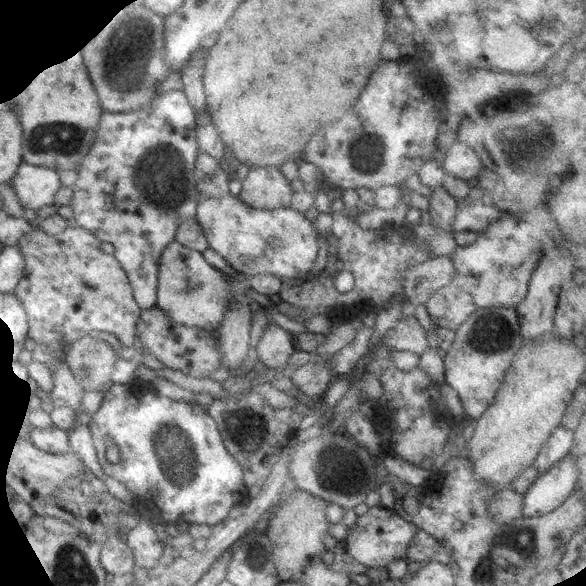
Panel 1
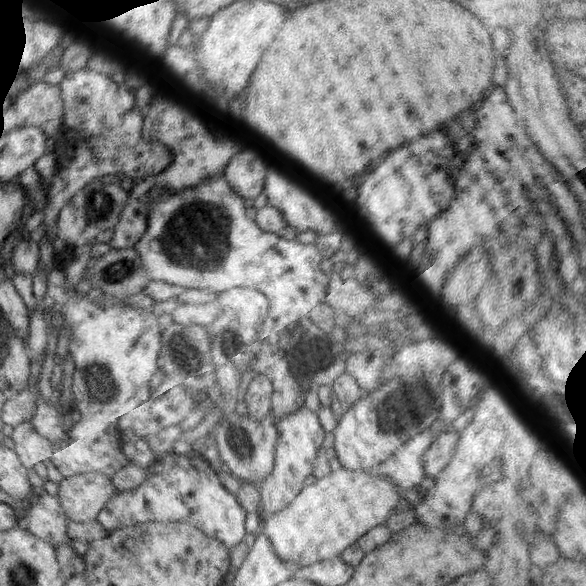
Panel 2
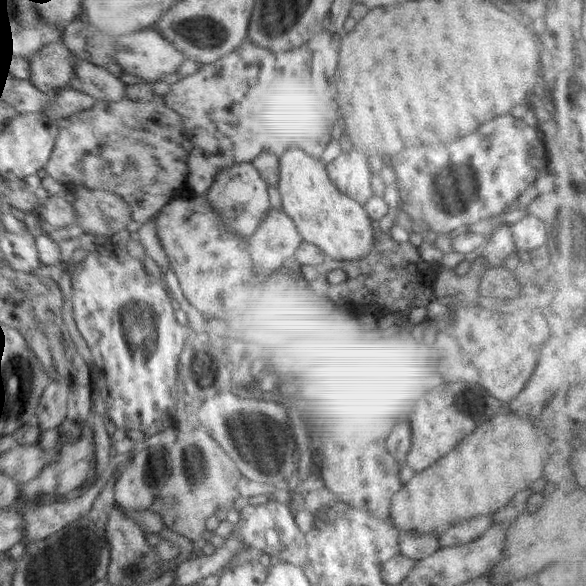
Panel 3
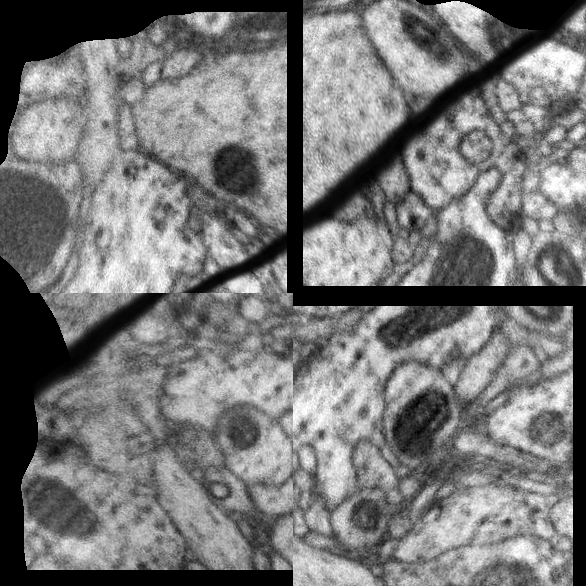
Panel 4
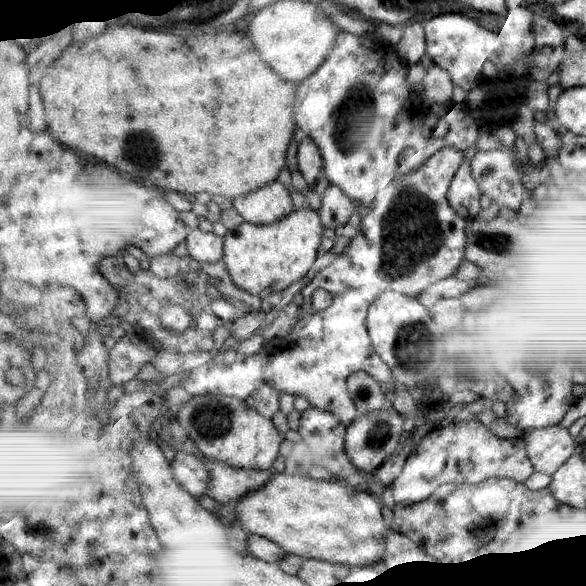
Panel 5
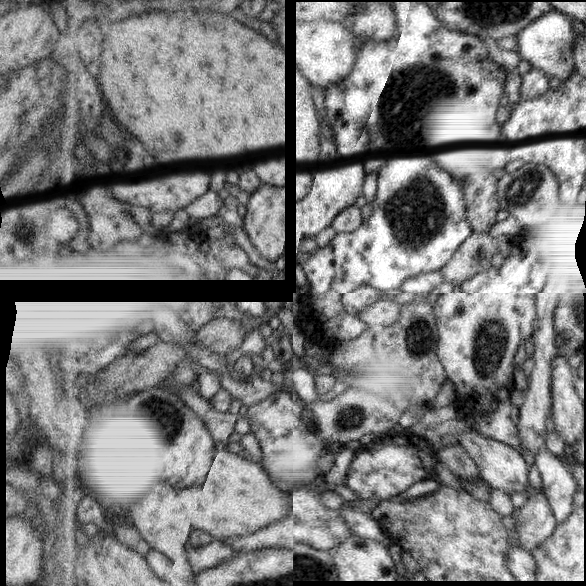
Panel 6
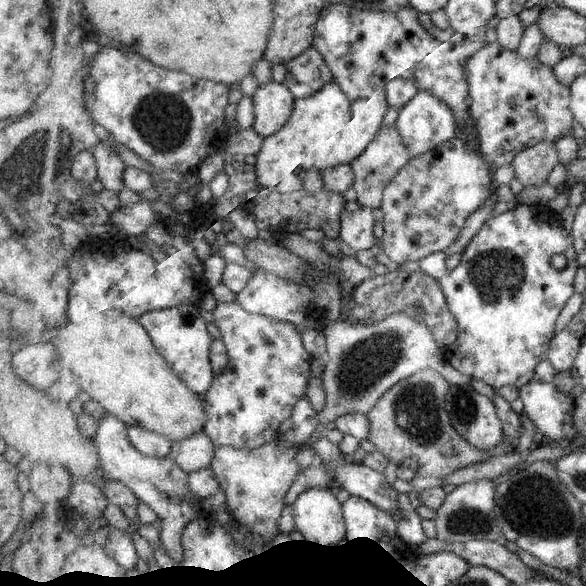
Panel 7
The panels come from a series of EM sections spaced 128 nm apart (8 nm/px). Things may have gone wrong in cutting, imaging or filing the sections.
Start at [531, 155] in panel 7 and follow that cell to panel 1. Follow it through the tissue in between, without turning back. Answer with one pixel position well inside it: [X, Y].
[91, 361]

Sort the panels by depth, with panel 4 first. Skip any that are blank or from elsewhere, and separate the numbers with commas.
4, 5, 2, 6, 1, 3, 7

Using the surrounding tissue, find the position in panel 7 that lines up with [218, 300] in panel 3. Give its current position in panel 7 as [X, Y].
[416, 240]

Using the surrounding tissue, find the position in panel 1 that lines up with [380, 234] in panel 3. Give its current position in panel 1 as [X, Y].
[316, 221]

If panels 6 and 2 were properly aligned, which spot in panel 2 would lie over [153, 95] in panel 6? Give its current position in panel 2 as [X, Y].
[434, 74]

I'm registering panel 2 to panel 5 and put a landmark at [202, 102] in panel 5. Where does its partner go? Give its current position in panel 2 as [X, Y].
[327, 72]

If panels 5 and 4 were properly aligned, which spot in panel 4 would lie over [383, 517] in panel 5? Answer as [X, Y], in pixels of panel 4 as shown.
[371, 585]

